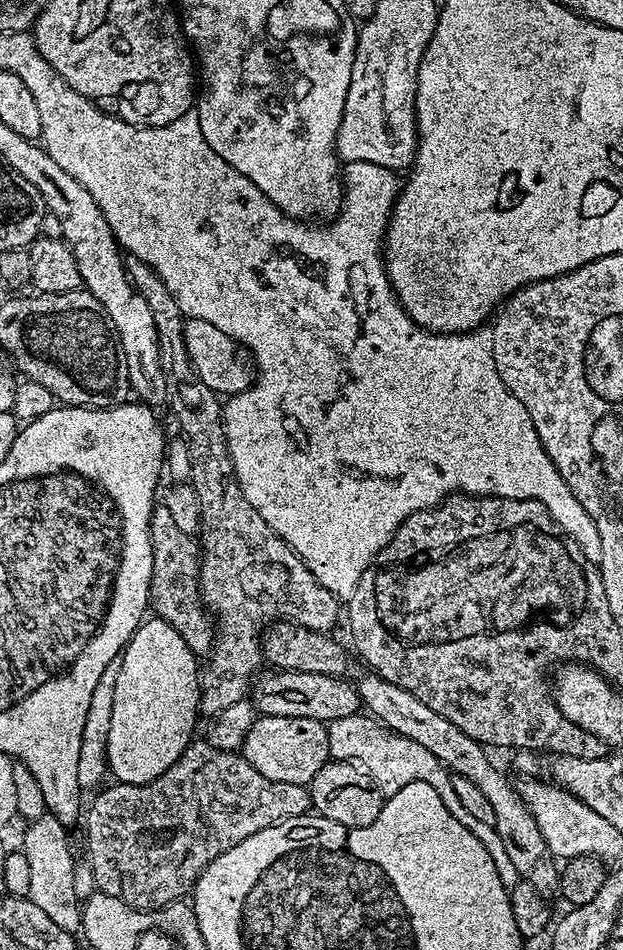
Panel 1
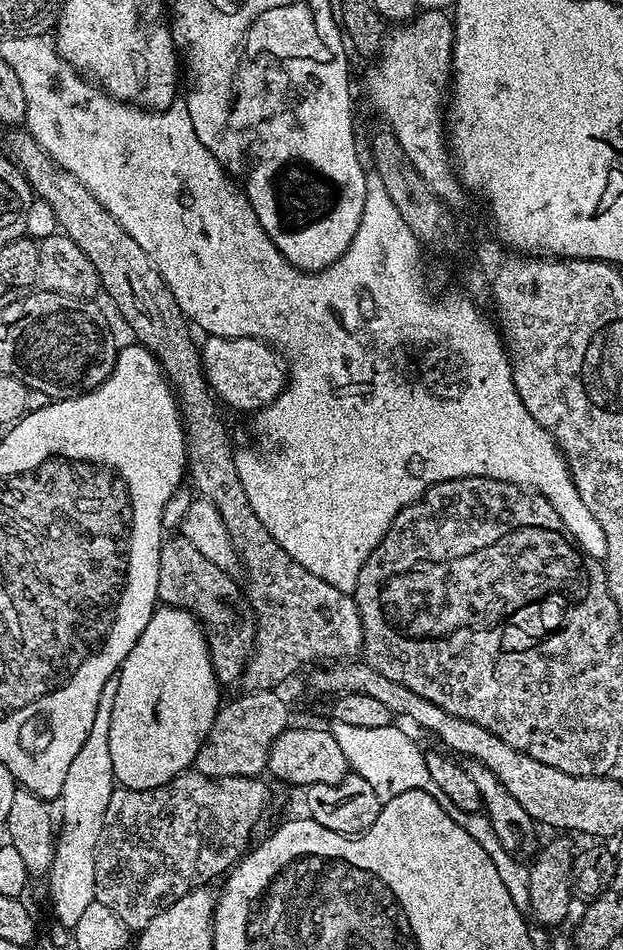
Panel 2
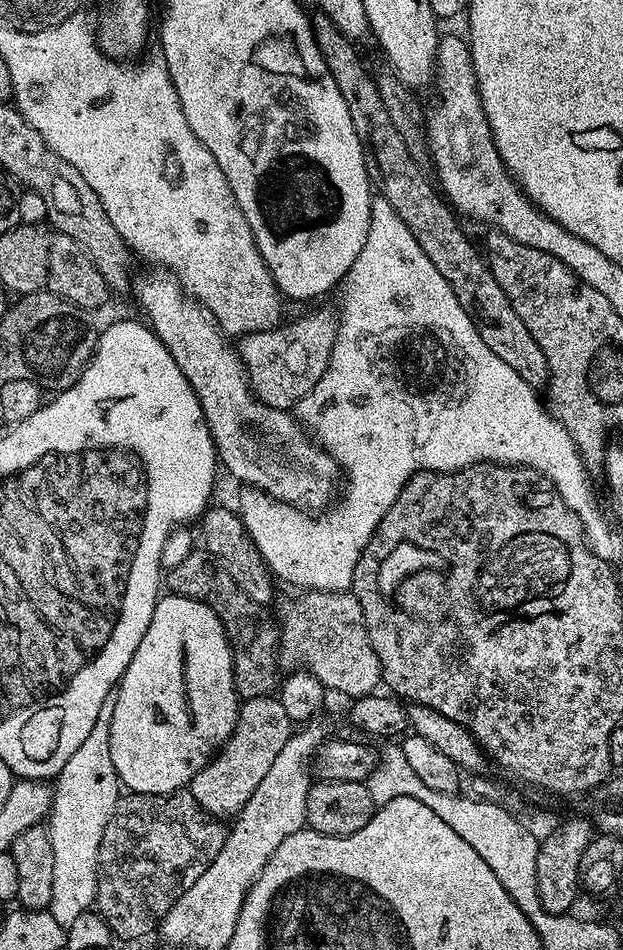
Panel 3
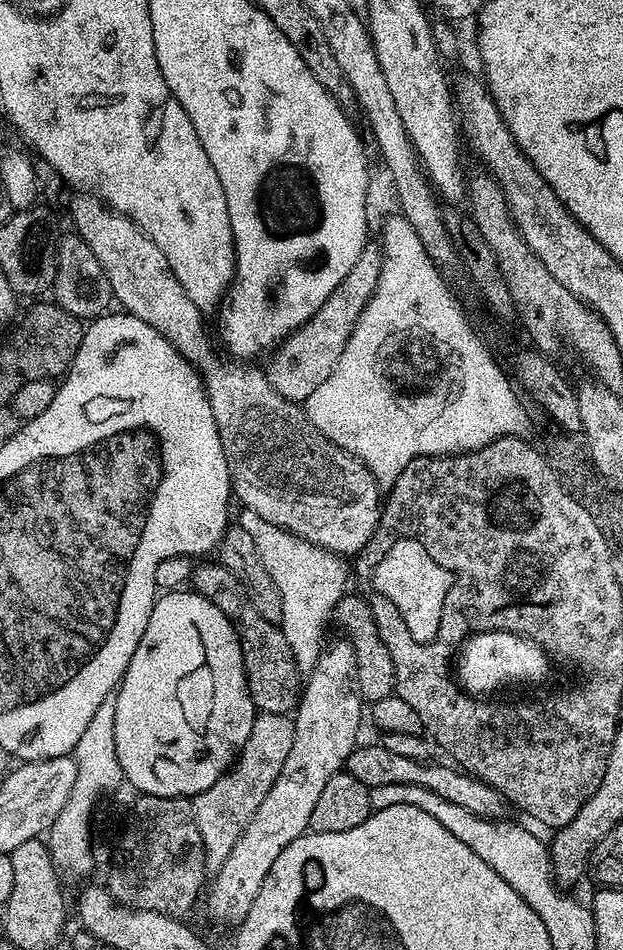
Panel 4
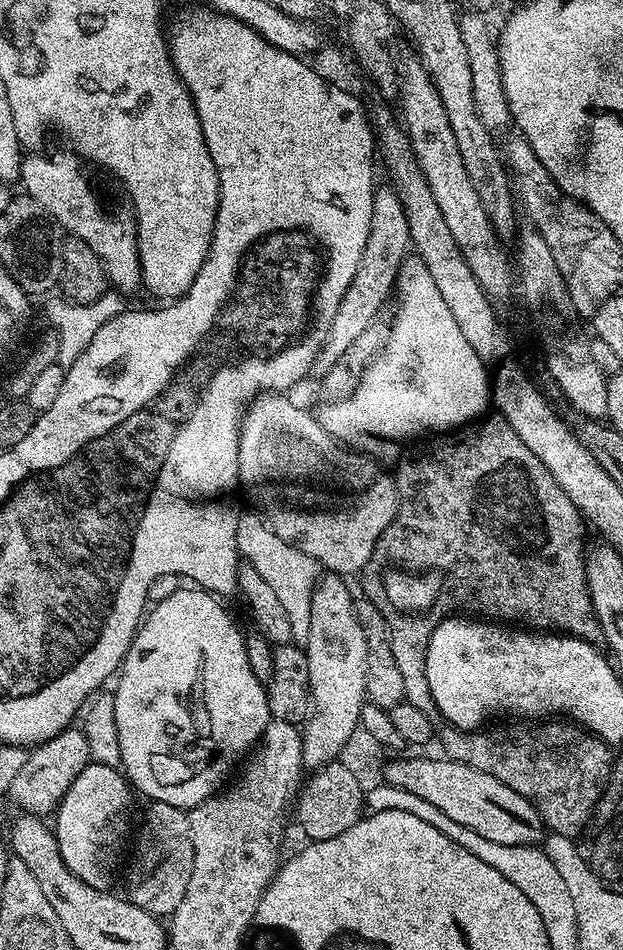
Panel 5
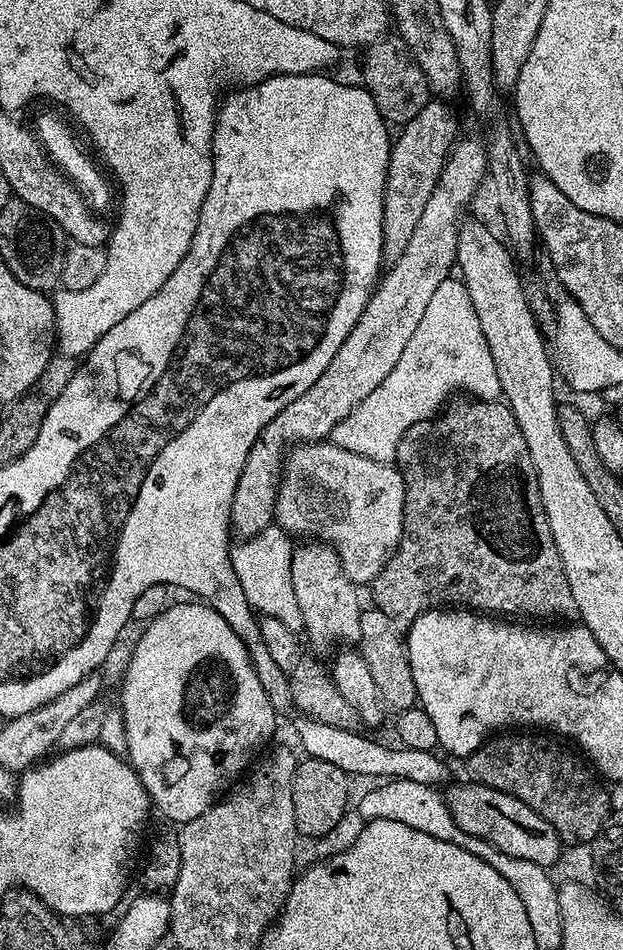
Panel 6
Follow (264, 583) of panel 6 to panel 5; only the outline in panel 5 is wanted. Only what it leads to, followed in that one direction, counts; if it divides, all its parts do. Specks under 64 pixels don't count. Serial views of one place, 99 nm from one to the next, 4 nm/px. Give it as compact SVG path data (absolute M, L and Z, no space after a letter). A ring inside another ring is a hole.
M249 510L245 516L243 513L237 519L236 550L247 563L254 566L254 570L262 576L262 582L266 582L270 590L274 590L278 602L282 602L282 610L286 610L286 618L290 620L293 641L307 641L310 630L312 589L318 579L316 561L302 554L302 550L278 538L267 523L262 522L261 517L252 510Z

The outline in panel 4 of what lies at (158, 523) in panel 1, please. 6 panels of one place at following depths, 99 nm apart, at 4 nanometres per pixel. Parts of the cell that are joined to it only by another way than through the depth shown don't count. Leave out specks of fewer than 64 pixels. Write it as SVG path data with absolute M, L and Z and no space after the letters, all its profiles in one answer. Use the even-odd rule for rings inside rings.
M219 562L199 564L191 572L191 591L214 602L214 606L218 606L218 610L222 610L222 614L226 614L226 618L234 626L242 650L244 669L248 672L250 698L257 713L288 716L295 709L302 691L302 677L294 662L294 650L290 650L290 642L286 642L279 624L270 623L262 618L262 614L258 614L258 610L254 610L248 592L242 582L238 582L238 578L230 574L230 570L226 570Z

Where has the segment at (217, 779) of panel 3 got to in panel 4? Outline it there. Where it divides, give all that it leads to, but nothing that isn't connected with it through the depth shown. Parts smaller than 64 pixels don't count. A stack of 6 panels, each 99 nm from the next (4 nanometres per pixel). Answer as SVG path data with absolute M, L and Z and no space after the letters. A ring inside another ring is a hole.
M282 714L257 715L254 730L250 730L250 738L246 738L246 746L236 758L236 763L210 786L210 790L202 790L191 797L192 815L196 829L202 838L206 864L215 870L226 862L234 842L244 832L248 819L262 806L262 798L270 794L270 786L278 778L282 766L286 762L286 754L290 754L290 746L294 746L294 723Z

